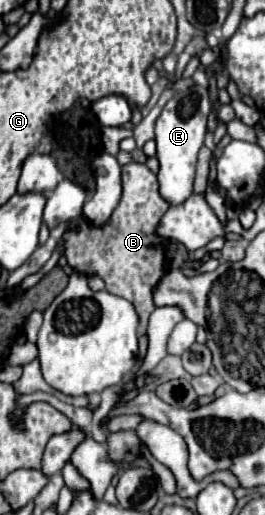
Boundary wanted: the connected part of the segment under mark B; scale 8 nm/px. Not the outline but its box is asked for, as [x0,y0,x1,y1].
[65,163,169,335]

